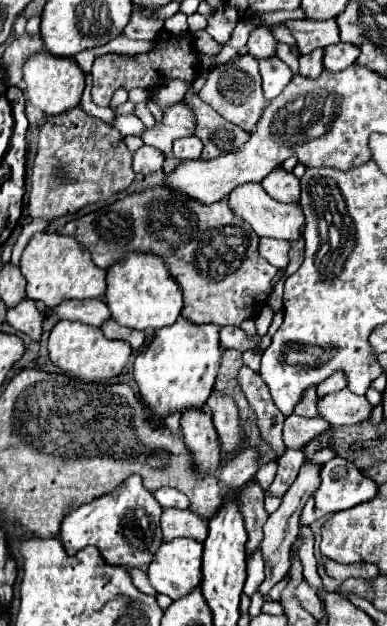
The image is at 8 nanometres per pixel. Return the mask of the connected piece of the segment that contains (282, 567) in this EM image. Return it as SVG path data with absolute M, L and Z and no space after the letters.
M306 461L302 467L300 467L300 473L296 477L296 481L292 483L292 487L288 489L288 493L284 495L282 499L282 505L278 507L276 513L272 513L268 517L268 521L264 523L264 539L262 539L262 555L264 555L264 561L266 561L266 579L264 583L260 585L260 593L268 593L288 571L290 567L290 561L288 561L288 553L292 549L292 545L296 543L298 539L298 527L300 527L300 509L304 509L304 501L308 501L308 493L312 493L312 489L316 489L316 485L320 483L320 465L318 463L312 463L312 461Z

